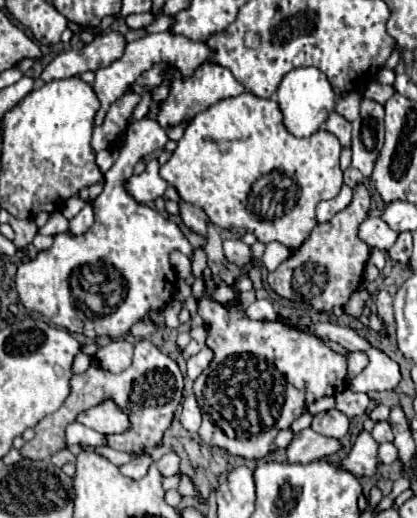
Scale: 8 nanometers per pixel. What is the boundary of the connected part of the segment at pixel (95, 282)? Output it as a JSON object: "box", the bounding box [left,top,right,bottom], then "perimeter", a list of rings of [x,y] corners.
{"box":[16,118,194,338],"perimeter":[[[142,118],[138,122],[132,122],[126,130],[126,144],[120,148],[120,156],[116,164],[104,174],[104,192],[92,202],[96,208],[96,220],[94,226],[80,234],[56,234],[54,244],[50,250],[38,252],[36,258],[24,260],[18,266],[16,274],[16,290],[20,294],[22,304],[32,310],[40,312],[42,316],[50,318],[56,326],[68,328],[70,332],[80,332],[90,338],[98,336],[124,336],[128,334],[130,326],[136,324],[140,318],[144,318],[150,310],[162,310],[176,290],[176,272],[168,262],[170,252],[180,250],[188,258],[194,254],[194,246],[184,238],[182,230],[170,222],[168,218],[160,216],[154,208],[136,202],[126,190],[122,188],[122,182],[132,176],[132,168],[142,156],[148,156],[156,150],[162,150],[168,142],[168,132],[154,120],[154,118]]]}

